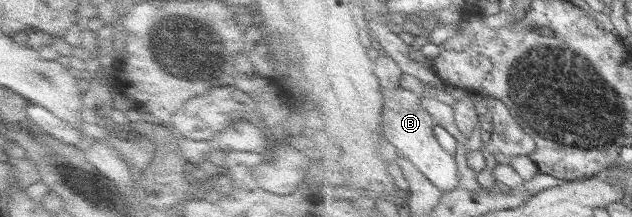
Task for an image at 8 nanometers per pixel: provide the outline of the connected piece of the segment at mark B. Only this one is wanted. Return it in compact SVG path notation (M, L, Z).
M402 87L396 89L383 88L386 97L384 106L384 133L390 144L413 161L426 177L433 181L442 191L458 189L460 184L460 165L457 156L448 152L439 143L436 135L434 118L424 105L423 97L412 90Z

